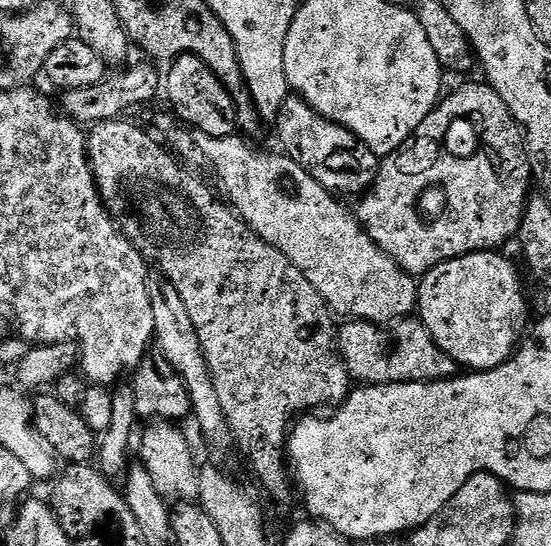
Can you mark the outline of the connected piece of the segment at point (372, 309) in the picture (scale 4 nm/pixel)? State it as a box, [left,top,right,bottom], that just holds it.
[175,127,419,326]

